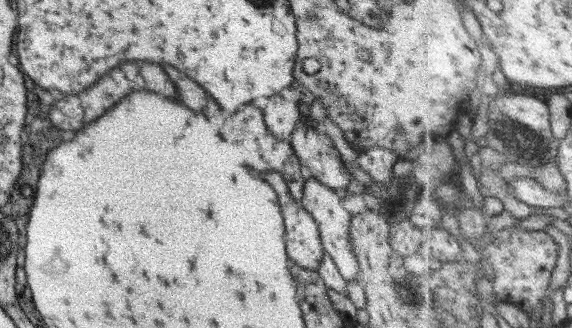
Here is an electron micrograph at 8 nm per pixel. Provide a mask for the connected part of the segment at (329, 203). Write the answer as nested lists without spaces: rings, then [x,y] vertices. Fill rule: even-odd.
[[[307,175],[302,190],[303,196],[301,197],[300,204],[314,218],[318,226],[322,247],[324,248],[323,251],[333,259],[333,262],[339,269],[342,282],[359,281],[360,266],[354,255],[354,248],[349,238],[349,225],[353,214],[345,208],[345,205],[342,205],[340,197],[338,197],[334,190],[320,183],[311,175]]]

